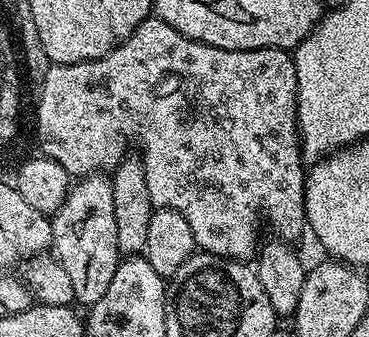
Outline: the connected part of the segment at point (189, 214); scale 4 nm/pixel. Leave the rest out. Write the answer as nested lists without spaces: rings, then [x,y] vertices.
[[[148,18],[141,22],[141,26],[137,26],[137,30],[133,30],[133,34],[129,34],[129,38],[125,38],[125,42],[121,42],[109,54],[105,54],[96,60],[86,60],[85,62],[77,62],[76,64],[51,64],[48,72],[43,76],[43,89],[39,92],[39,109],[35,112],[35,132],[39,135],[38,151],[42,155],[47,156],[53,162],[57,162],[61,166],[65,166],[65,170],[73,178],[82,178],[85,176],[94,176],[96,174],[110,173],[121,161],[124,156],[128,155],[131,143],[134,142],[138,151],[141,153],[141,159],[145,166],[145,182],[149,186],[149,198],[155,208],[168,208],[169,210],[177,210],[177,214],[181,214],[181,218],[185,218],[185,222],[189,222],[189,227],[193,229],[193,238],[195,239],[196,249],[208,252],[214,256],[224,256],[227,260],[250,261],[256,255],[257,249],[260,247],[259,240],[259,219],[262,218],[263,212],[267,212],[267,220],[271,223],[272,233],[278,234],[282,239],[288,242],[295,242],[302,232],[305,232],[305,217],[303,214],[303,182],[305,179],[305,157],[302,147],[299,143],[299,123],[297,122],[297,70],[295,62],[290,51],[282,48],[258,48],[257,50],[221,50],[214,48],[208,44],[202,44],[196,40],[185,38],[185,34],[181,34],[177,30],[173,30],[173,26],[169,26],[166,22],[158,18]]]

